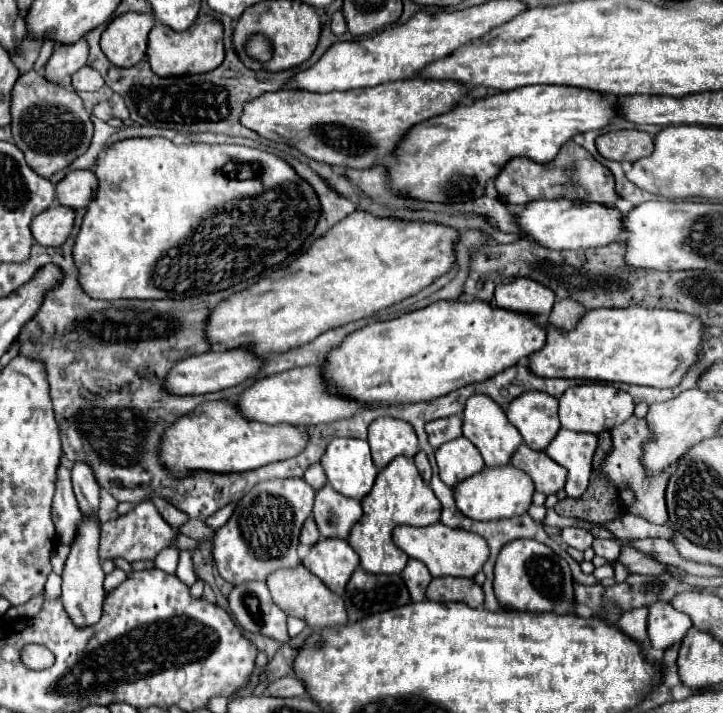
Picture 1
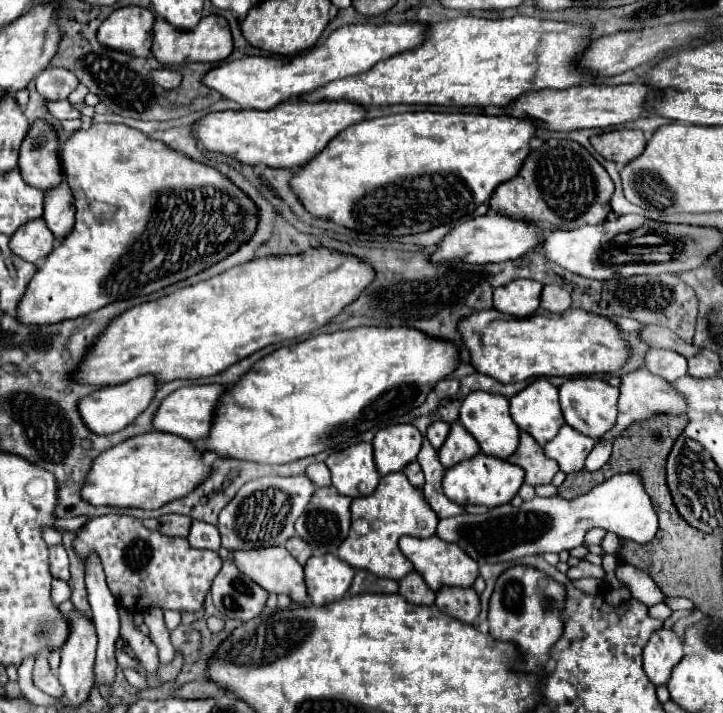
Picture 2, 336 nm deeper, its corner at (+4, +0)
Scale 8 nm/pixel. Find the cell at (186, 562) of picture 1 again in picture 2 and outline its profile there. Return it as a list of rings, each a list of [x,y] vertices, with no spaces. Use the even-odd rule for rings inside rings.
[[[195,520],[195,522],[193,522],[191,532],[189,532],[187,540],[189,540],[189,544],[191,544],[193,548],[219,550],[219,546],[221,546],[221,538],[219,538],[217,526],[203,524],[203,522],[199,522],[199,520]]]

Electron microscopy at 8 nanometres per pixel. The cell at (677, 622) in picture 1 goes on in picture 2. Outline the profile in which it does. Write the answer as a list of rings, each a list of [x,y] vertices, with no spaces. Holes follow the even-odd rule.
[[[661,628],[651,636],[643,650],[643,668],[655,686],[665,686],[671,678],[671,670],[683,658],[683,642],[673,630]]]

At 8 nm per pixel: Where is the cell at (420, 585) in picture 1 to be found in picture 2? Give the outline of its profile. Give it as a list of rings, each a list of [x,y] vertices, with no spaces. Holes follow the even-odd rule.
[[[411,572],[403,580],[399,580],[399,594],[407,602],[419,604],[419,606],[431,606],[435,602],[435,592],[427,588],[425,580],[417,572]]]

